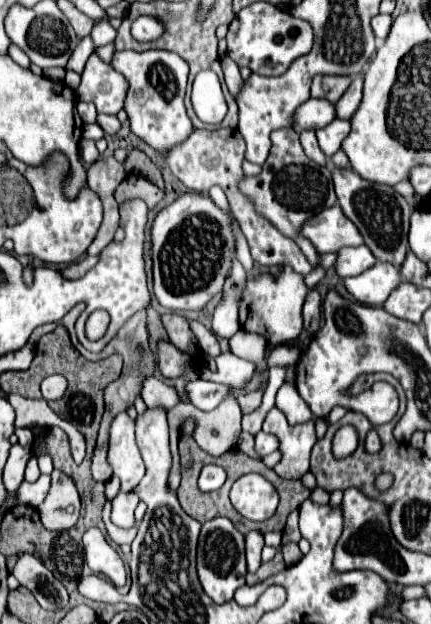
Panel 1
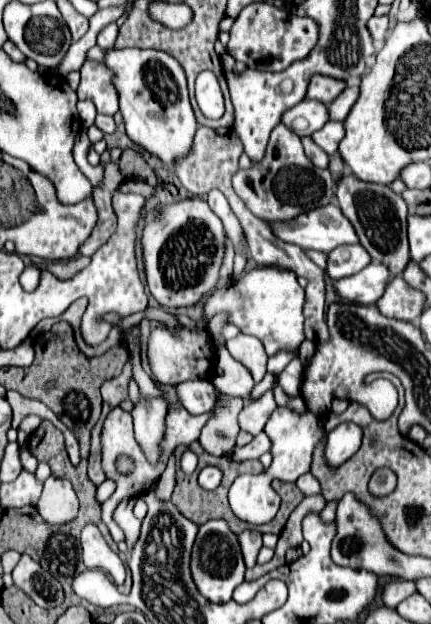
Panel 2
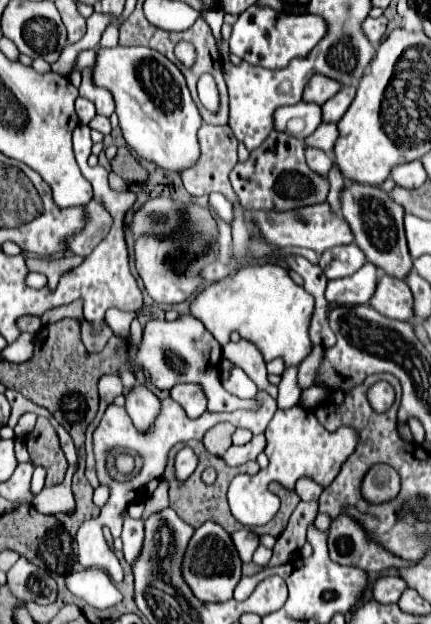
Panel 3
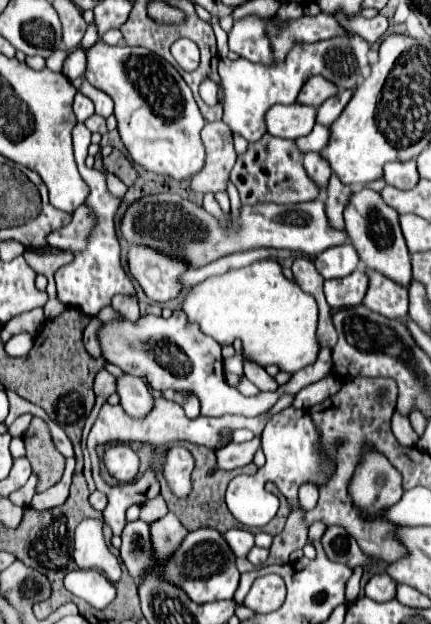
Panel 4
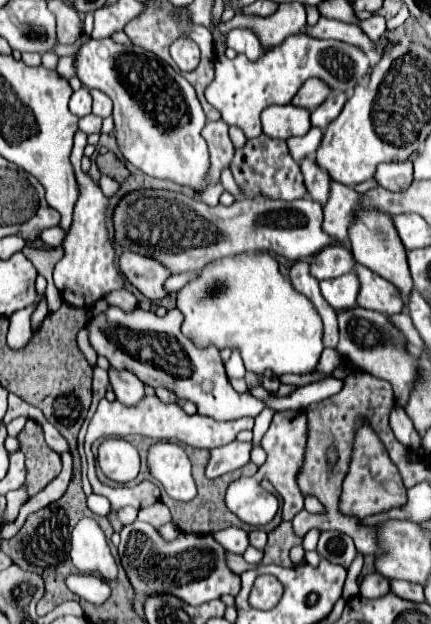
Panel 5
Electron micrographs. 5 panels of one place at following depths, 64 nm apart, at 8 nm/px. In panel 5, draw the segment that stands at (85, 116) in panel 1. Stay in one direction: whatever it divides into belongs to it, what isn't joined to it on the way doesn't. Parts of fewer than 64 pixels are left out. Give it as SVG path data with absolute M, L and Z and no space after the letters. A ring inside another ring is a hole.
M80 88L72 94L72 100L70 100L70 110L76 114L76 116L86 116L90 114L92 110L92 96L90 96L90 90L88 88Z

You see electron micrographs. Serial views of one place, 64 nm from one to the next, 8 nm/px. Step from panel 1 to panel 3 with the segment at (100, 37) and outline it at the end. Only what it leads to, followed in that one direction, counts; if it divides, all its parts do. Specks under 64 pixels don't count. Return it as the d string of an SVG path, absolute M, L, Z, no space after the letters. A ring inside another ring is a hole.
M110 24L102 34L100 46L116 46L116 44L118 44L118 26Z

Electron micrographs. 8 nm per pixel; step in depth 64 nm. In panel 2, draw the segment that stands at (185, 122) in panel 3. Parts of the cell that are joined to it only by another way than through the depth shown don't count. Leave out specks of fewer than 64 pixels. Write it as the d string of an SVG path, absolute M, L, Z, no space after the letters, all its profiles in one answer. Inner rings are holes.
M112 48L106 52L104 66L114 74L112 84L118 92L128 138L142 150L160 158L166 166L172 166L176 160L188 156L198 122L188 98L186 76L178 60L172 60L160 50Z

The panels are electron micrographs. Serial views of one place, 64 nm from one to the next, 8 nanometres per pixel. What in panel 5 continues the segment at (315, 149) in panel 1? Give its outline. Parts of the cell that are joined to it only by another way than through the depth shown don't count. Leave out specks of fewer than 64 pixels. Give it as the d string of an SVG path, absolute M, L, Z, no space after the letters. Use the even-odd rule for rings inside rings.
M312 158L302 160L300 168L302 168L302 176L304 176L304 184L306 184L310 200L324 206L328 202L328 194L330 194L328 172L324 172L322 168L316 168L316 162Z

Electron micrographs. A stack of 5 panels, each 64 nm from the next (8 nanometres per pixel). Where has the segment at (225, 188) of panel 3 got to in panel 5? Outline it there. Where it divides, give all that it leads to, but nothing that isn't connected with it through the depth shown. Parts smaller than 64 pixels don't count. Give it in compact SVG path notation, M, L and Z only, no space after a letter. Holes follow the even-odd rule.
M216 120L216 122L208 122L204 128L204 138L208 142L210 148L210 160L212 160L212 168L208 172L208 184L216 184L220 180L220 172L224 166L230 166L232 160L232 152L234 146L230 142L228 136L228 124L224 124L224 120Z

